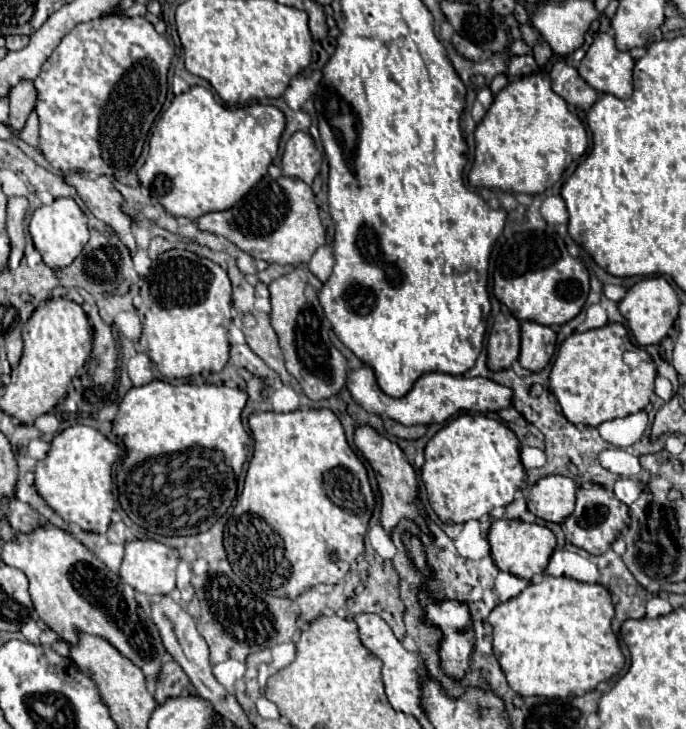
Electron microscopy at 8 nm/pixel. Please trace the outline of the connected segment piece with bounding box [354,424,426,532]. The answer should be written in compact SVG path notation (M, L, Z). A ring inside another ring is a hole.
M362 424L362 426L356 428L354 444L362 452L362 456L368 460L368 464L372 466L372 470L376 474L378 488L380 488L380 494L382 494L382 510L380 510L382 526L390 532L398 524L400 518L412 518L426 530L426 524L424 524L424 520L418 514L418 508L414 504L414 496L418 492L418 488L416 488L416 472L410 466L410 462L406 460L400 446L396 442L390 442L382 434L378 434L370 424Z

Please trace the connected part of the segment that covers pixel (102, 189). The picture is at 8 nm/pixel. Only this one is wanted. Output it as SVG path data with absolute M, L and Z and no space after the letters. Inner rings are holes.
M70 174L66 180L78 190L88 210L102 222L106 222L120 238L126 242L126 248L134 256L134 234L130 234L130 218L124 212L124 198L112 186L108 176L84 178L80 174Z

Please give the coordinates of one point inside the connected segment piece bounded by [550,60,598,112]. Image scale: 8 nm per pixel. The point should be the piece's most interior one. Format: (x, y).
(566, 82)

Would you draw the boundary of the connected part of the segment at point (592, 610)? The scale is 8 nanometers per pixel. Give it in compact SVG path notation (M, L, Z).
M544 576L516 598L498 604L488 622L494 628L494 656L510 688L522 696L582 696L624 668L618 638L612 632L614 604L600 584Z

